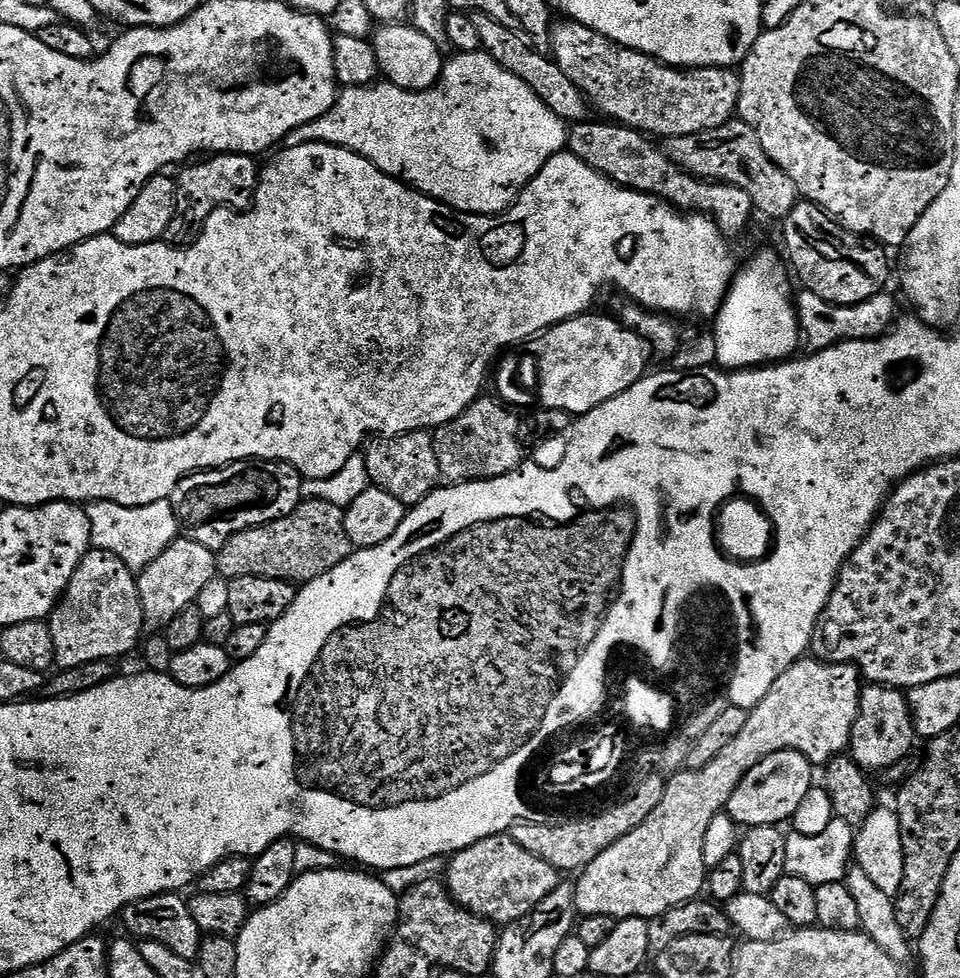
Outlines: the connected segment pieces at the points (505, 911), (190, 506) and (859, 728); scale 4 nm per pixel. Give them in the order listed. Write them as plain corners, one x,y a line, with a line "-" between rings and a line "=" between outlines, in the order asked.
511,834
479,840
455,853
449,859
446,873
448,895
468,912
497,926
510,925
536,911
551,897
548,895
559,886
560,880
561,873
550,862
542,862
542,858
534,858
534,854
522,850
=
238,460
234,464
225,464
222,468
209,468
184,477
178,482
170,499
179,527
188,531
185,532
187,539
218,550
226,542
230,542
234,534
242,534
242,530
257,528
283,516
289,516
302,502
301,483
300,471
293,464
282,464
279,460
=
868,684
861,687
858,702
858,718
854,722
850,755
858,767
869,774
875,774
885,768
891,770
912,752
918,743
916,726
912,722
912,711
908,697
901,689
885,688
882,684

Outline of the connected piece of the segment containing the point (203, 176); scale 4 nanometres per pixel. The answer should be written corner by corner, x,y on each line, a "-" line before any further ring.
212,154
199,162
189,163
179,169
180,176
176,181
176,209
174,218
166,230
164,240
173,248
188,248
195,244
200,233
204,231
206,218
219,208
247,210
252,207
256,198
256,187
260,185
262,171
257,157
242,154

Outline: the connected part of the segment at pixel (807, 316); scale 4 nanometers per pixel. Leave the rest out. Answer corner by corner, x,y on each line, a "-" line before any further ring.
807,290
801,293
796,298
797,316
805,343
813,351
828,349
844,340
879,339
893,327
896,320
896,302
888,292
875,295
866,302
847,305
828,303

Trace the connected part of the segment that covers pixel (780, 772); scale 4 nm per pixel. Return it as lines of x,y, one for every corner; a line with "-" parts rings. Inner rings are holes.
770,754
770,758
758,762
758,766
754,766
754,770
750,770
750,774
746,774
742,782
738,782
726,812
737,826
757,828
763,824
783,825
783,820
784,823
791,821
798,806
802,806
802,798
806,798
806,794
814,786
812,772
814,766
802,754

